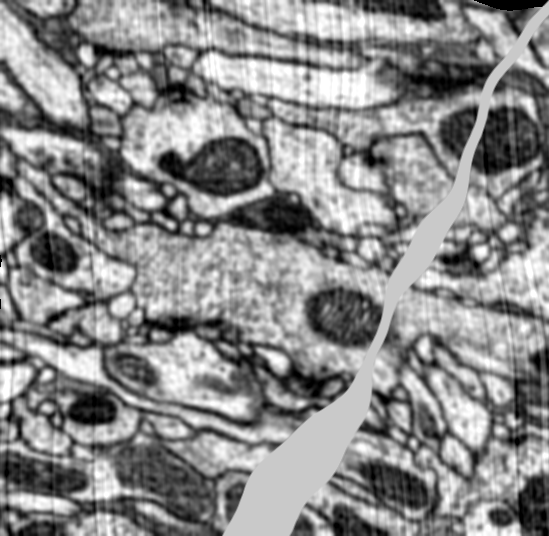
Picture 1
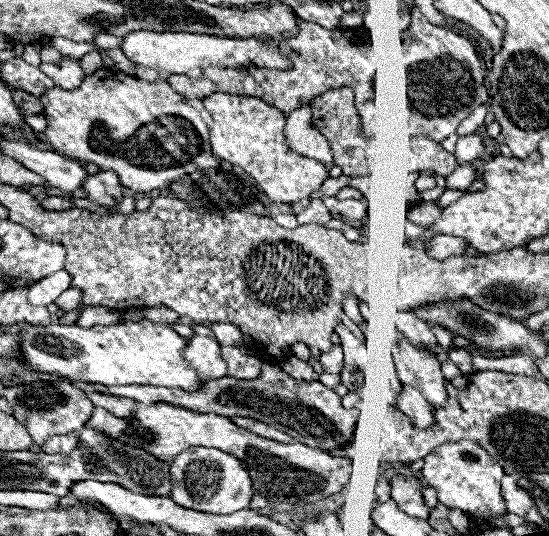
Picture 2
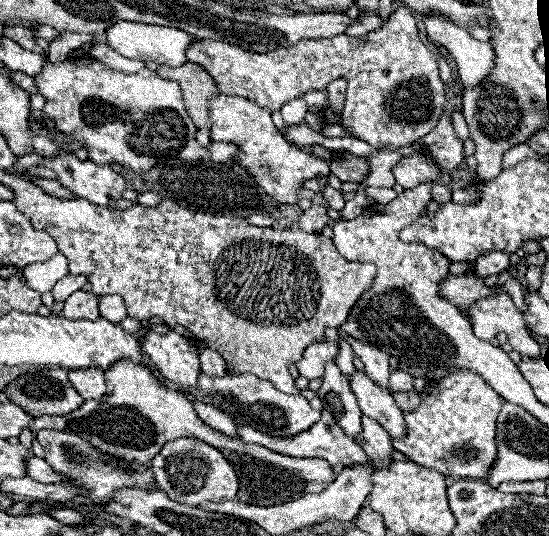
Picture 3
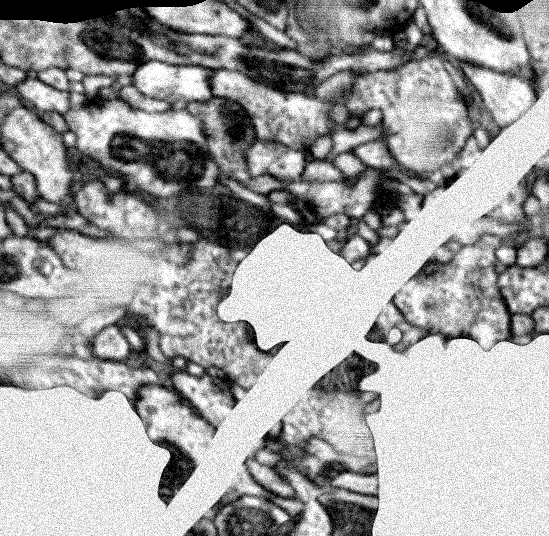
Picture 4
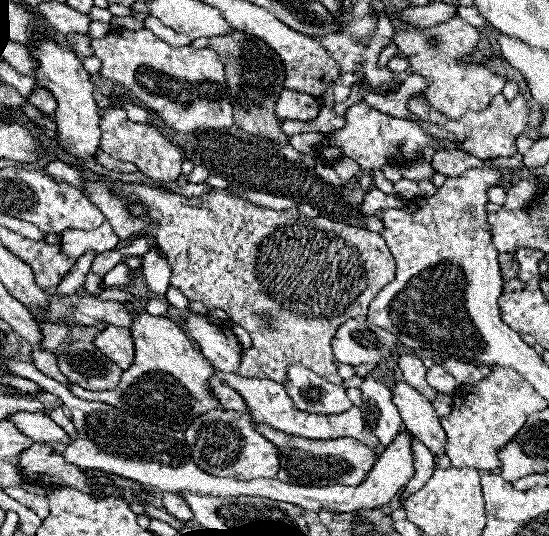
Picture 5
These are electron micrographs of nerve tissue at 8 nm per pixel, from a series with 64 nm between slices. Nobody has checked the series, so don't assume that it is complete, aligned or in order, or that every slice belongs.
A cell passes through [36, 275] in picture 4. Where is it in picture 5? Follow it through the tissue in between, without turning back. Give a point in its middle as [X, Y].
[29, 195]

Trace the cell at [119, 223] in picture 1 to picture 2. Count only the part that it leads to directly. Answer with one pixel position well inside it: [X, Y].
[54, 203]

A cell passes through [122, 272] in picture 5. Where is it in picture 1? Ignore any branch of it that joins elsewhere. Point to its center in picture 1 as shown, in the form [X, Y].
[157, 334]

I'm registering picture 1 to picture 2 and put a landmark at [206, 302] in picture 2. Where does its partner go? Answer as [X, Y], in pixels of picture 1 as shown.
[250, 326]

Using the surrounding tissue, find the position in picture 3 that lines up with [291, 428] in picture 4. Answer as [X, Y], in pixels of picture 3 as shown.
[229, 365]

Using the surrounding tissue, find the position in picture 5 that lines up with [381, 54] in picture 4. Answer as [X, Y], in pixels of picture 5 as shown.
[411, 10]

